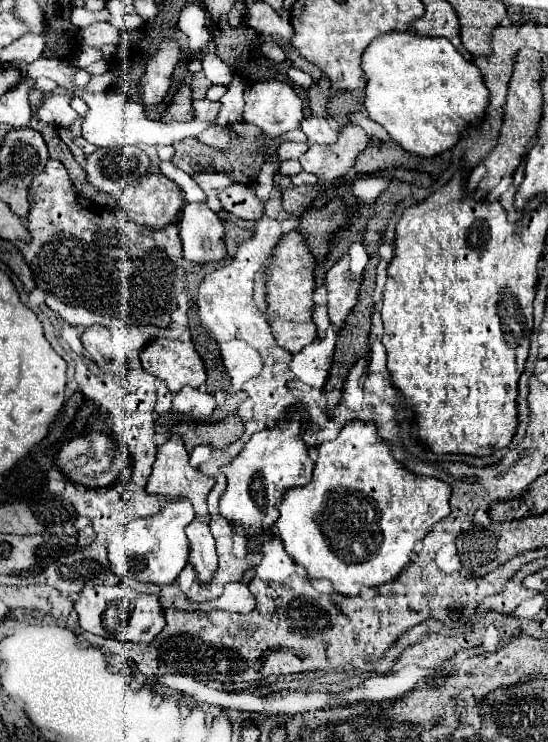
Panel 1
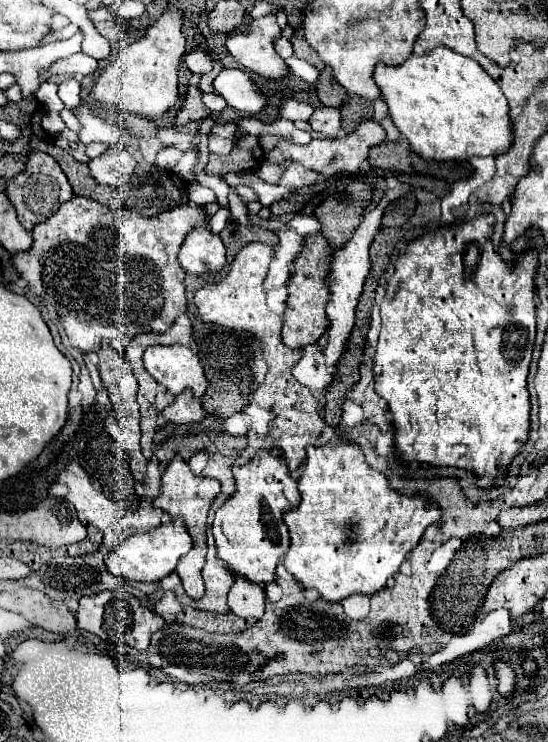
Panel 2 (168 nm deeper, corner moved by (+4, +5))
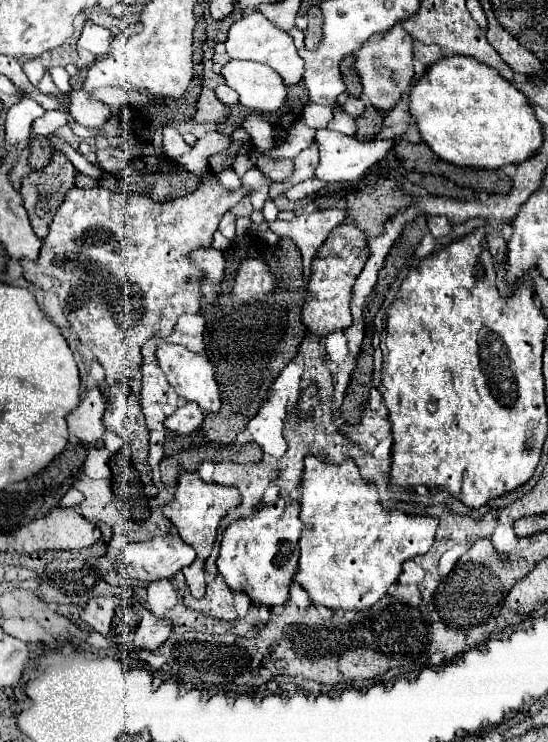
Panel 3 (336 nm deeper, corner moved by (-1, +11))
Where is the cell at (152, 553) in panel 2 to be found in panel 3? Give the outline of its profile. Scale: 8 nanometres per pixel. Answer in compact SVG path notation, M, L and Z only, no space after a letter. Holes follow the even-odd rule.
M169 532L165 536L155 536L151 540L125 544L121 556L117 558L117 566L123 576L153 582L153 580L161 580L161 578L173 578L183 566L191 564L193 560L195 560L195 550L189 544L185 544L177 534Z

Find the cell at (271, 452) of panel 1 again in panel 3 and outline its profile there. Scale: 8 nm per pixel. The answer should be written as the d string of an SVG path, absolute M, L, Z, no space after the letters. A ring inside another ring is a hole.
M279 496L275 504L259 504L251 516L239 518L237 522L231 522L223 530L221 538L221 550L217 558L217 568L231 590L243 590L251 596L255 604L265 606L277 606L285 604L289 600L289 584L293 582L293 574L299 560L299 534L303 530L303 522L299 520L299 504Z

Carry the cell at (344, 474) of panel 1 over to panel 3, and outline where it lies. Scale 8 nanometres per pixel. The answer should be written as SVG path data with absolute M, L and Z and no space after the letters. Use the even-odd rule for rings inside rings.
M313 454L305 458L303 470L303 494L301 494L301 522L305 530L299 540L299 566L295 572L295 582L301 584L313 604L327 606L329 610L365 610L387 592L391 584L397 582L401 574L401 564L415 556L423 556L435 542L435 530L439 518L435 516L413 516L403 510L385 510L379 498L377 484L367 482L357 464L347 458L341 464L321 462Z

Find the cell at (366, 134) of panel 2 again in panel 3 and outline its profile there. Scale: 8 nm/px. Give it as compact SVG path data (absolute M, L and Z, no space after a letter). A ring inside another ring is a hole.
M399 102L391 112L385 114L383 118L383 128L381 132L375 136L375 140L399 140L407 128L411 124L411 114L409 114L409 106Z

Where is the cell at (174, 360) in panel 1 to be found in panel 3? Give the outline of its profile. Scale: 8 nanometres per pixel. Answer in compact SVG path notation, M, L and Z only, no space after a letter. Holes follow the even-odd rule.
M159 344L157 348L157 362L161 366L161 370L165 372L169 384L175 388L175 392L179 396L183 396L185 400L191 400L191 402L197 402L205 412L217 412L221 402L219 402L219 388L217 388L217 382L215 382L215 376L213 376L213 368L211 368L211 362L205 354L199 354L199 352L191 352L189 348L185 346L179 346L179 344Z

